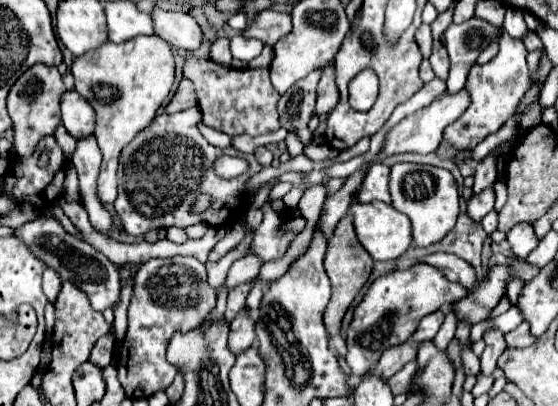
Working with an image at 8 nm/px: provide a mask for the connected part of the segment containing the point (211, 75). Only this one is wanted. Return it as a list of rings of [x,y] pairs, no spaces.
[[[191,56],[185,60],[183,76],[193,80],[195,84],[205,126],[225,132],[229,136],[259,136],[279,128],[279,94],[277,90],[273,90],[273,84],[269,80],[269,68],[235,70],[231,66],[221,66],[209,58]]]

